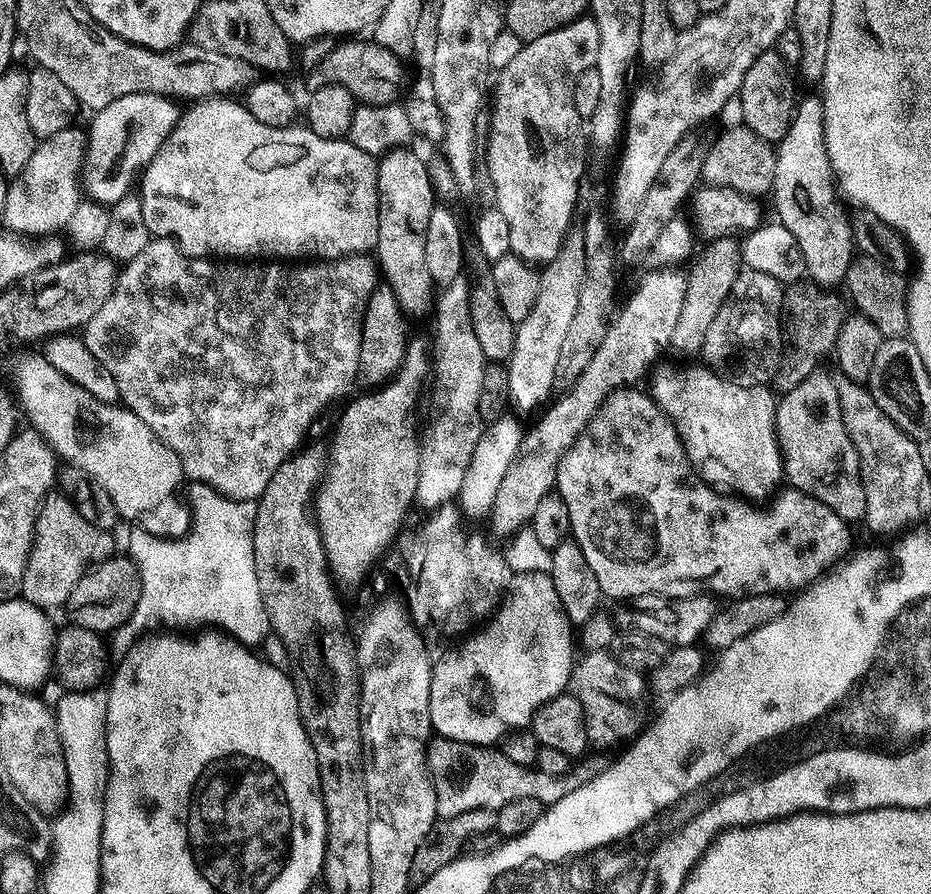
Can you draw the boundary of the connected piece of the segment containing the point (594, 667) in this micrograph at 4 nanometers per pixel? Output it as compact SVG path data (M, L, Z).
M608 650L585 651L582 656L581 660L579 657L573 663L570 692L578 698L578 702L582 702L589 745L593 749L619 749L635 740L645 727L649 715L647 696L650 696L645 673L624 665Z

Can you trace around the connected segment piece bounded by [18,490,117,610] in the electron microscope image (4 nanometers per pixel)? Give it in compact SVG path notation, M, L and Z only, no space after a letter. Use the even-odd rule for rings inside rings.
M53 490L45 496L36 515L32 549L22 574L19 595L26 602L45 610L67 605L74 586L89 568L100 564L117 551L111 531L90 526L63 491Z

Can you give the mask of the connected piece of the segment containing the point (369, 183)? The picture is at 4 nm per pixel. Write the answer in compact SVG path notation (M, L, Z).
M206 98L195 103L194 108L181 115L170 130L166 142L154 154L151 162L144 167L138 180L138 195L141 200L142 218L151 235L156 238L173 240L181 252L199 258L255 258L260 262L335 262L347 256L362 256L371 253L378 242L378 182L376 181L377 161L369 152L358 150L347 138L331 140L311 132L308 127L289 126L271 128L262 126L254 114L243 103L235 104L232 98Z

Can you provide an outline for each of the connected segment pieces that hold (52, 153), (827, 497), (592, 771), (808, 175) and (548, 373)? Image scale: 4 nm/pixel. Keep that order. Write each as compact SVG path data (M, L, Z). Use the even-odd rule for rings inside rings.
M79 126L58 130L58 134L39 141L34 154L30 154L30 162L26 162L24 169L8 184L6 206L2 210L3 227L21 236L47 236L67 229L70 218L82 199L82 173L87 150L88 132Z
M817 370L810 374L810 378L798 382L794 390L783 393L776 406L776 440L780 443L780 457L784 460L784 475L791 487L822 502L822 506L828 506L845 522L860 522L864 520L864 512L867 510L866 490L863 489L860 477L859 454L843 425L837 385L837 381L832 381L824 370Z
M436 736L426 744L428 777L434 788L436 814L442 820L454 818L454 814L466 814L466 810L501 808L506 802L515 802L518 798L538 798L538 802L545 806L558 802L558 798L566 798L566 794L606 767L605 761L587 760L583 761L584 768L576 766L565 776L555 776L546 774L539 766L526 768L510 762L510 758L496 746L454 742L445 736Z
M819 95L808 96L799 101L796 112L792 115L790 130L775 145L776 165L774 166L774 182L770 193L770 201L776 207L775 219L790 234L794 234L798 247L802 250L802 258L806 258L806 273L815 283L821 286L836 286L848 273L848 268L857 251L852 239L852 222L850 212L844 209L845 201L838 191L836 178L832 174L830 154L826 150L826 134L824 133L824 101Z
M569 238L560 247L559 255L549 261L539 275L538 298L534 298L530 314L526 314L526 318L515 325L513 354L506 363L508 398L513 409L535 413L549 403L553 395L552 388L557 387L558 354L574 318L574 310L578 307L578 290L584 277L585 263L585 241Z

